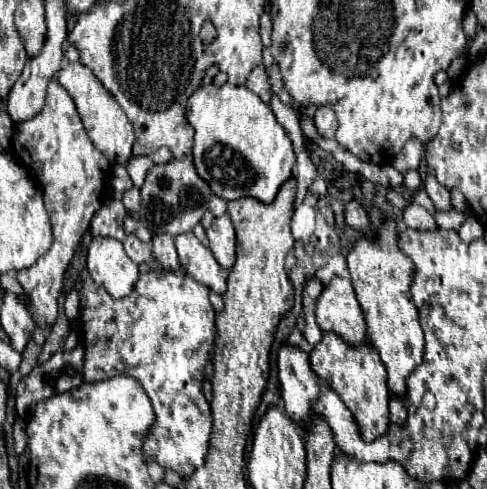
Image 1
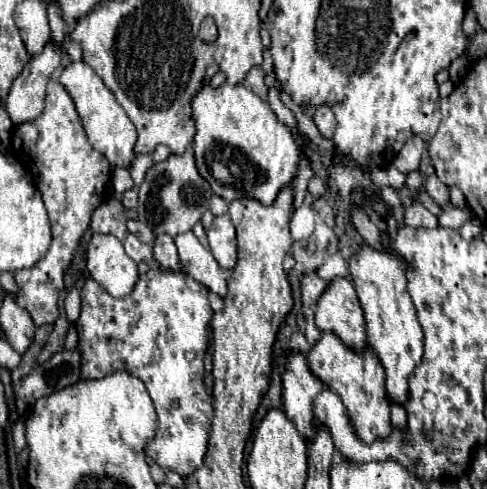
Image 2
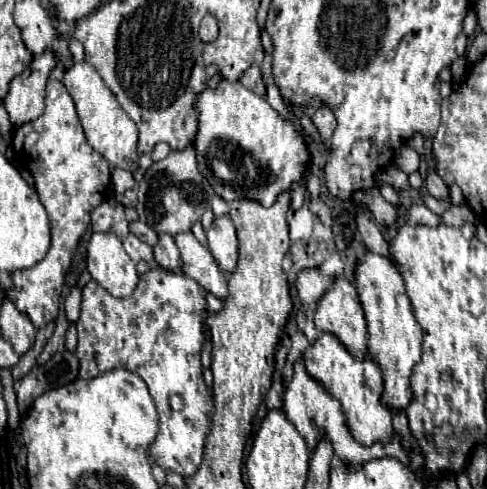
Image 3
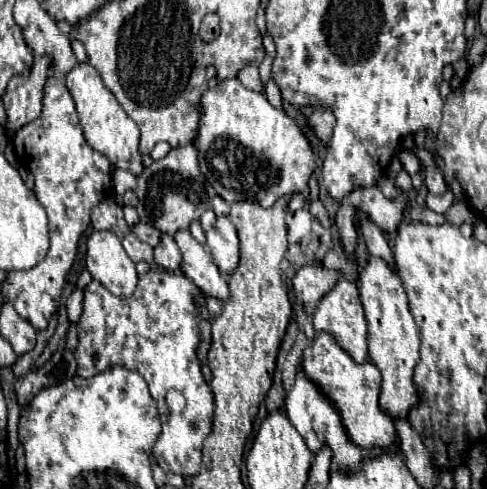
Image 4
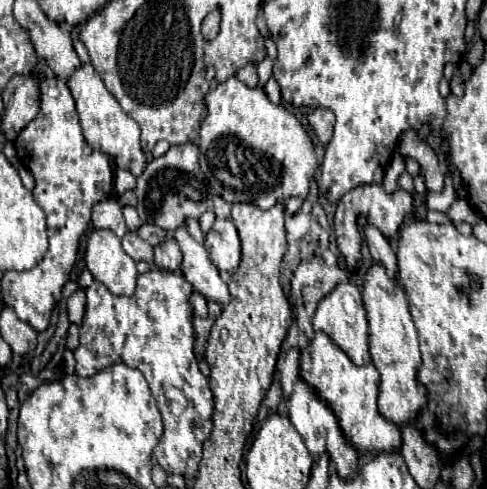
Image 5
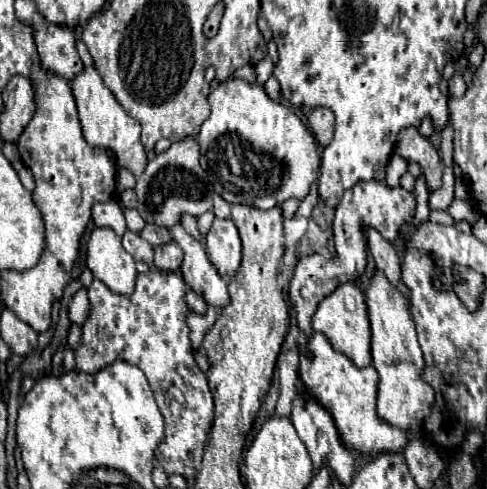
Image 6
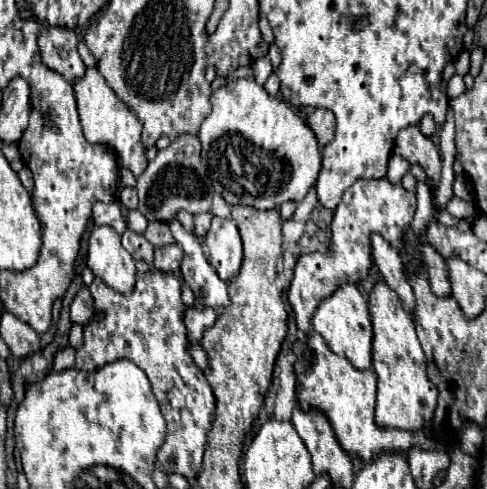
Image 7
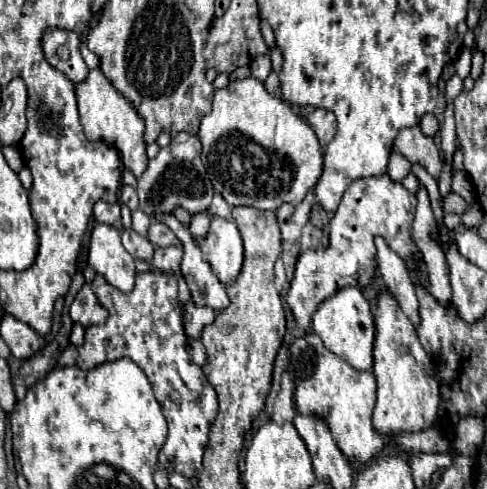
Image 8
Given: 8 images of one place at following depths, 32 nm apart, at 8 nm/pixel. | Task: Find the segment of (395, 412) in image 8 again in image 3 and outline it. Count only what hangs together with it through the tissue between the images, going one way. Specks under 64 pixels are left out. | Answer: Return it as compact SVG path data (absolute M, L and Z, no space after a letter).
M364 250L364 256L354 266L354 278L368 322L368 352L378 362L384 374L382 400L390 408L406 408L412 400L410 374L422 356L422 328L418 326L412 312L400 266L390 256L380 256Z

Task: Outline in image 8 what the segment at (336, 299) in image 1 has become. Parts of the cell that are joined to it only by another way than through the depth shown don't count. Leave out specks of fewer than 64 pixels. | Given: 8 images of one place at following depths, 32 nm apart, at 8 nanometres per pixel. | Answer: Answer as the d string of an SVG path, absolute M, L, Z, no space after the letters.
M354 286L340 288L334 296L324 300L314 318L312 330L324 340L324 346L336 356L344 358L356 370L372 370L372 344L374 344L374 318L368 300Z

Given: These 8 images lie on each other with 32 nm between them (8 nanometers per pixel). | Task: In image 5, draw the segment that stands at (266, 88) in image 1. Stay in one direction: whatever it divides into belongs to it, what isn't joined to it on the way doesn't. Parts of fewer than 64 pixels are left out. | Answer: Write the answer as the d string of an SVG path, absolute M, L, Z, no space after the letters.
M248 64L248 66L240 68L238 74L236 74L236 78L240 82L244 82L246 86L250 86L250 88L260 88L260 84L258 84L258 72L256 72L254 64Z

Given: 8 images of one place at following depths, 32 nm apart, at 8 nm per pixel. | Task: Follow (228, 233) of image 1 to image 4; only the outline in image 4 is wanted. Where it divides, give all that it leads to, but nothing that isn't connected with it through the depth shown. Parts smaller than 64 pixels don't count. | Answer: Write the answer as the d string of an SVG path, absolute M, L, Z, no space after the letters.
M228 216L216 218L212 230L206 232L206 246L222 274L232 274L238 266L238 236Z

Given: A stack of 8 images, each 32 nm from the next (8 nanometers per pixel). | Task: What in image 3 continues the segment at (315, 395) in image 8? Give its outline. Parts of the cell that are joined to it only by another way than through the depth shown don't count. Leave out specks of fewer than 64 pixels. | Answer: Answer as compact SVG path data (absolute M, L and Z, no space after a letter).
M322 334L306 352L304 352L304 364L308 374L322 382L330 394L334 394L346 414L348 428L352 430L352 436L364 444L370 446L374 442L388 442L392 436L394 428L390 422L390 408L382 402L382 394L378 391L382 389L382 373L378 365L370 360L356 360L344 346L342 342L332 336L332 334Z

